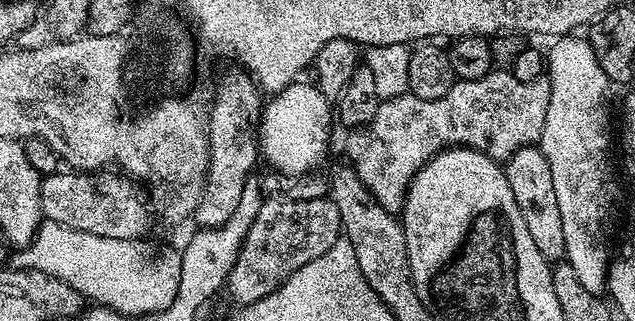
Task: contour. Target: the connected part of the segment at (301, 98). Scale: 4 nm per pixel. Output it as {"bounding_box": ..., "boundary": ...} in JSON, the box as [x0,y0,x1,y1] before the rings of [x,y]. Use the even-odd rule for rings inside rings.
{"bounding_box":[258,83,332,176],"boundary":[[[303,83],[287,85],[262,105],[258,155],[263,160],[267,159],[274,171],[284,172],[286,176],[302,176],[305,172],[318,169],[331,140],[332,101],[326,100],[314,83]]]}

